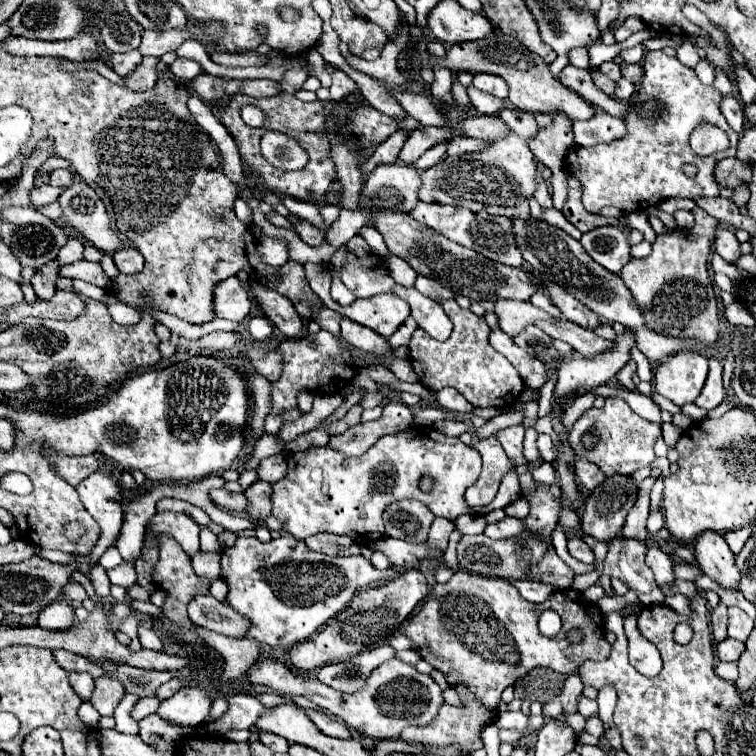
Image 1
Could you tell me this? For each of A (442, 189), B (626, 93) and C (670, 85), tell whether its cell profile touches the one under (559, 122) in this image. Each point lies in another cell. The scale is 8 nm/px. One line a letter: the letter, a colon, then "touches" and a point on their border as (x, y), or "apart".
A: touches (531, 149)
B: apart
C: touches (565, 161)

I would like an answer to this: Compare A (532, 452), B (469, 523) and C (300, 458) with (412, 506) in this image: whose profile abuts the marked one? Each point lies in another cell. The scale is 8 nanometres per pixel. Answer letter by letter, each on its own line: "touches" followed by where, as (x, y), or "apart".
A: apart
B: apart
C: touches (405, 499)

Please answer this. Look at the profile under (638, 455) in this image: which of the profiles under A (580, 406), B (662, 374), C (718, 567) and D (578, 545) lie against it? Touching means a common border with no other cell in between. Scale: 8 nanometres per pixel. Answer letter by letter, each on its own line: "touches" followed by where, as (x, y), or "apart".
A: touches (579, 417)
B: apart
C: apart
D: apart

